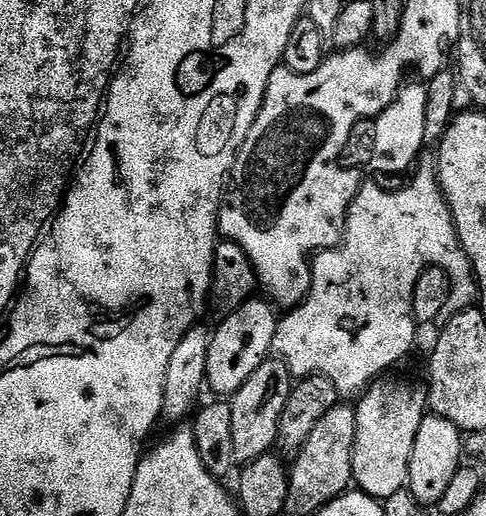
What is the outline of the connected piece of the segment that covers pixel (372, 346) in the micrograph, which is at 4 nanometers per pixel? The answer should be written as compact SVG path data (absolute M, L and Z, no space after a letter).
M421 157L415 174L416 179L401 190L361 185L348 207L348 223L340 245L319 251L311 259L312 287L299 306L289 309L285 313L288 315L279 319L272 345L275 357L288 365L293 379L321 374L332 381L340 395L359 395L411 352L418 329L412 315L412 293L418 276L428 266L452 268L460 250L456 225L436 177L436 158Z

